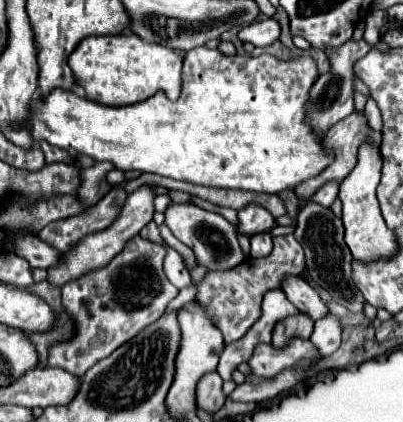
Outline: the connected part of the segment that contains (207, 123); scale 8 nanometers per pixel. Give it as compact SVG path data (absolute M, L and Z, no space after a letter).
M195 47L191 51L187 51L185 59L183 59L183 91L181 97L177 101L169 101L165 99L165 95L157 93L153 99L149 101L141 101L129 107L105 107L99 103L93 103L85 97L79 97L73 91L63 91L63 89L55 89L51 91L49 97L37 97L33 107L31 107L31 135L37 141L47 141L49 145L67 149L71 153L79 153L79 155L87 155L95 161L111 161L115 163L117 169L121 171L143 171L143 173L155 173L155 175L163 175L163 177L171 177L171 179L181 179L181 181L189 181L195 185L205 185L205 187L223 187L223 189L243 189L243 191L253 191L253 193L281 193L287 189L295 189L297 183L301 185L307 179L317 177L331 161L333 161L333 151L327 149L323 145L323 135L319 135L317 131L313 131L313 127L309 127L307 121L307 101L309 101L309 91L313 87L313 83L319 79L319 69L315 59L311 59L309 55L299 55L291 61L281 61L269 53L263 53L259 57L251 57L245 53L237 53L233 57L223 55L219 49L209 49L209 47Z

